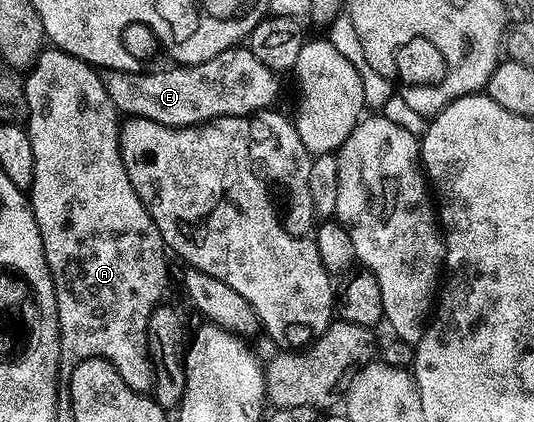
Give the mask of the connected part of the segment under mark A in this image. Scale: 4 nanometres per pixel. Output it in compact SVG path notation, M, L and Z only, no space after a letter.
M49 46L37 56L32 67L24 77L25 97L27 106L24 111L29 115L27 127L31 146L35 150L35 178L31 189L31 203L35 222L39 226L39 234L43 238L43 254L47 258L47 266L51 270L55 302L57 303L57 325L61 331L61 359L66 365L78 364L92 356L104 356L115 366L117 373L137 392L148 393L153 387L153 359L149 356L149 339L147 338L147 322L151 318L153 309L162 303L165 287L169 284L169 264L165 261L167 249L165 239L159 234L151 214L143 206L139 194L135 194L135 186L131 186L131 178L127 178L127 170L123 166L121 145L119 143L119 113L107 90L101 81L101 72L93 65L67 54L63 50Z

